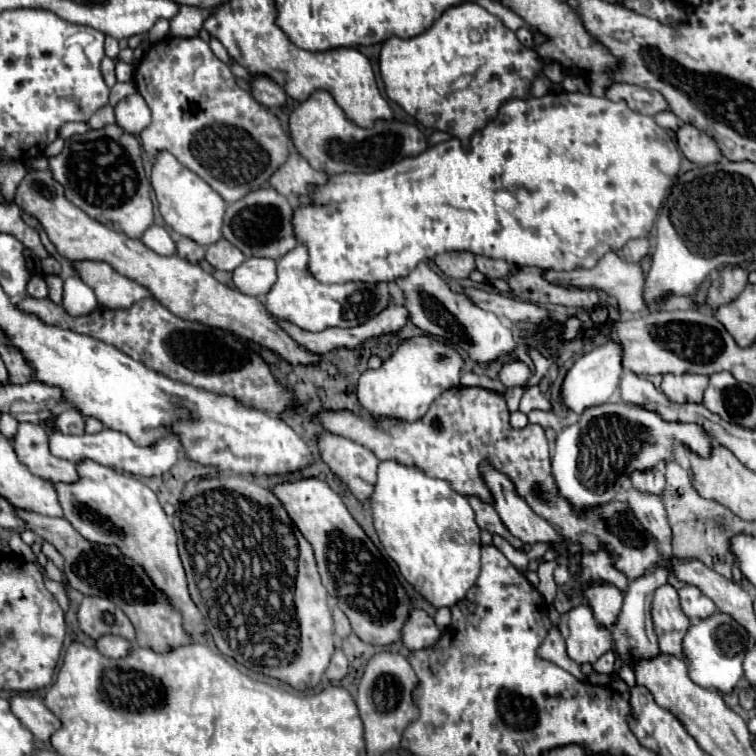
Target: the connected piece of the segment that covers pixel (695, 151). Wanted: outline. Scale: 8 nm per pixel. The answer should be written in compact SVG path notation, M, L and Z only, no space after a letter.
M683 124L677 130L677 142L681 152L685 154L687 160L691 160L693 164L711 164L711 162L719 162L723 158L717 142L709 136L703 134L701 130L697 130L691 124Z

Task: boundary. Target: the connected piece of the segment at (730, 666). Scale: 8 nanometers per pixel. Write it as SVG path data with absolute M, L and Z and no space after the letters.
M715 612L693 622L683 638L683 652L691 680L703 688L731 692L743 678L743 658L747 654L747 644L739 636L747 636L747 632L741 628L741 624L737 624L729 614L723 612Z

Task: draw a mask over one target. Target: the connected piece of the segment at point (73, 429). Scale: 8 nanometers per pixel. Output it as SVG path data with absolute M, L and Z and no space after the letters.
M69 408L69 410L61 412L61 414L57 414L55 424L65 434L81 436L85 432L85 418L83 418L83 414L77 408Z

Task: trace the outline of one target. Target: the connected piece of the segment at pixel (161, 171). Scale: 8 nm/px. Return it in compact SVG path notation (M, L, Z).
M161 150L155 156L151 170L151 186L155 190L155 198L159 202L159 212L163 220L177 234L193 238L201 246L209 246L221 238L225 200L207 182L203 182L203 178L199 178L195 172L183 166L171 152Z

